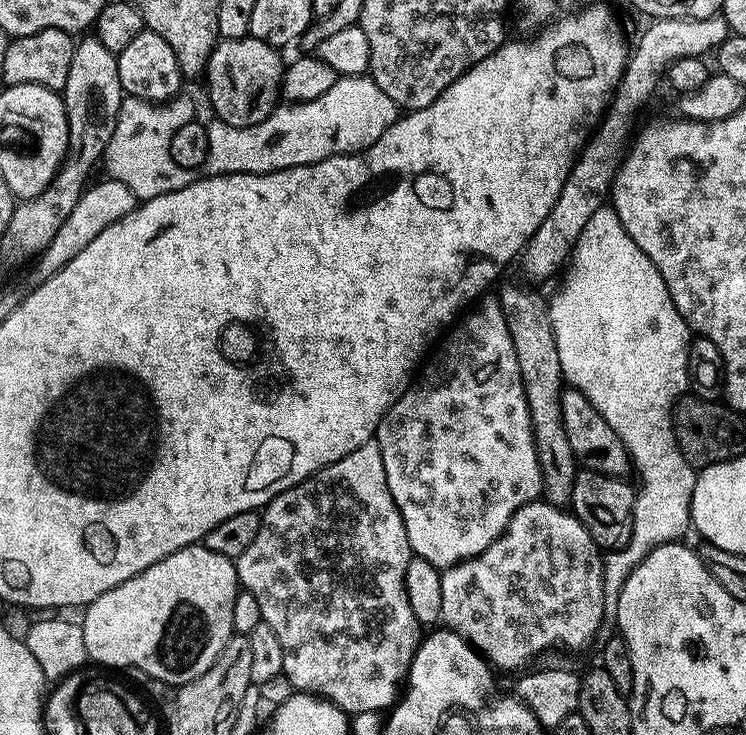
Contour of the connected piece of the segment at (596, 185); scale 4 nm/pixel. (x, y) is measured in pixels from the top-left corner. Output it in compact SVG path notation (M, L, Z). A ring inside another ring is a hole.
M720 14L710 18L653 19L649 24L652 25L641 34L636 48L634 44L631 49L628 63L624 66L624 77L613 92L594 135L580 149L576 165L566 178L566 186L562 186L562 194L558 194L558 202L550 206L546 222L538 226L518 257L518 265L524 271L525 281L548 280L559 267L561 269L572 255L572 248L578 234L582 232L582 226L586 226L590 217L605 207L612 180L616 177L616 170L637 127L636 115L643 110L644 103L651 98L652 91L659 86L660 80L662 84L668 67L682 58L707 57L730 34L728 23Z

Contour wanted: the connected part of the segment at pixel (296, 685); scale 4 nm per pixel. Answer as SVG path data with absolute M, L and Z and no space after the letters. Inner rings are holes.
M375 439L367 440L362 446L358 446L358 450L354 450L350 454L346 454L346 458L342 458L338 462L334 462L330 466L326 466L320 472L314 473L310 478L306 478L300 484L295 484L290 490L286 490L282 494L278 494L269 504L264 505L262 515L260 518L260 525L258 526L258 535L254 537L254 542L250 542L250 546L246 546L246 550L242 550L242 554L235 557L234 563L236 565L236 578L239 587L243 591L254 594L254 598L258 601L258 610L262 610L262 621L270 626L270 630L274 630L274 634L278 634L278 642L282 642L282 666L284 667L283 675L290 678L293 689L298 692L311 692L314 696L322 696L329 700L332 704L336 704L343 712L355 714L358 712L378 712L383 713L385 710L391 709L395 705L398 697L402 692L402 685L408 678L408 667L412 665L412 659L416 654L417 648L422 643L422 626L414 618L414 612L410 610L410 602L406 598L406 586L404 579L406 578L406 566L409 560L413 559L412 547L406 538L406 526L402 514L398 510L398 506L394 502L394 498L390 494L390 486L386 482L386 466L382 466L382 450L380 445L376 443Z

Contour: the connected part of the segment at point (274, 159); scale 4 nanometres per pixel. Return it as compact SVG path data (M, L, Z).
M371 75L342 76L337 78L334 86L330 86L330 90L326 90L326 94L321 94L319 98L301 104L285 103L277 107L271 116L254 126L230 126L226 122L213 119L212 124L207 125L210 146L203 171L209 176L225 176L239 172L266 174L294 166L317 164L331 156L362 152L374 142L378 142L378 138L382 138L382 134L396 119L398 119L396 104L390 102L390 97L384 91L378 90Z

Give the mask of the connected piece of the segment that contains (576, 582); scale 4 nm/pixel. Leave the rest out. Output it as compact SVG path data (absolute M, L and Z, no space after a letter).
M537 498L529 500L508 519L508 527L504 533L492 543L486 550L482 550L480 556L471 556L468 560L462 560L455 564L449 564L440 573L442 578L442 614L441 621L451 631L457 632L463 640L467 640L493 669L505 668L512 672L523 664L528 664L539 652L544 652L554 644L563 644L566 648L584 648L591 642L596 630L600 626L600 618L606 614L604 607L604 556L601 549L590 538L586 526L571 511L563 507L545 502Z

